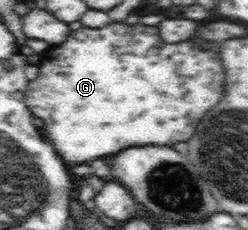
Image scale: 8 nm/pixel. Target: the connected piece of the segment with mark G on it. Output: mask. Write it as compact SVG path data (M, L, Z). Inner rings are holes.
M109 24L105 28L81 28L73 32L63 44L59 46L49 46L43 50L36 58L39 62L39 76L31 81L27 87L27 106L29 110L45 122L45 134L47 140L53 144L57 150L59 158L71 164L81 164L89 162L99 156L111 156L123 150L123 146L167 146L171 142L187 142L191 134L195 134L195 126L201 122L203 114L211 110L213 106L219 104L219 98L223 98L223 64L219 62L219 54L211 50L201 50L193 42L179 42L179 44L167 44L159 36L157 26L145 26L145 24L135 24L135 26L125 26L125 24Z

